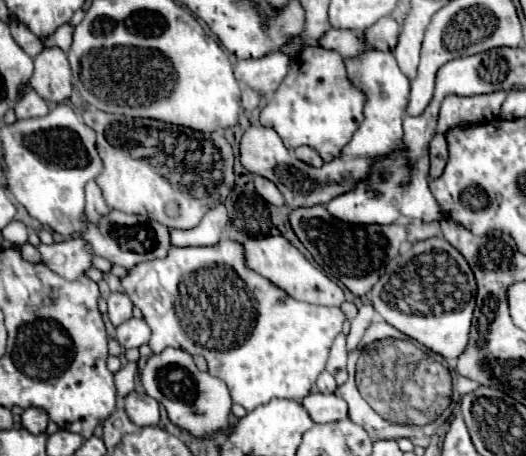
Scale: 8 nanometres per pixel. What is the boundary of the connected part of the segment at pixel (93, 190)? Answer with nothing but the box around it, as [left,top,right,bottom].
[85,180,111,224]

